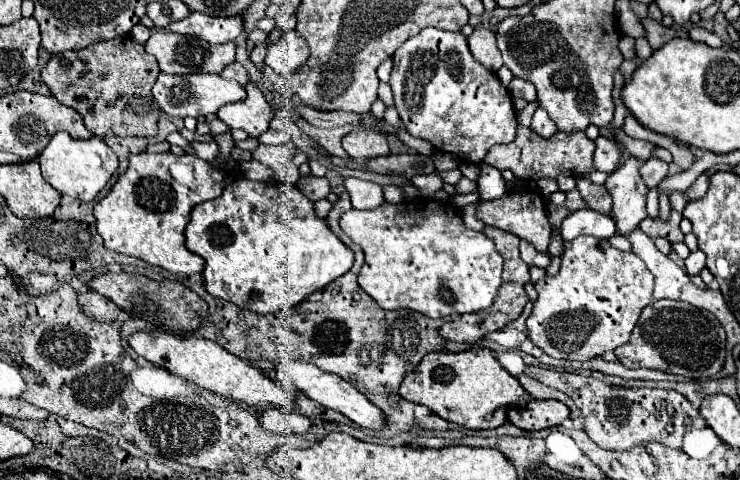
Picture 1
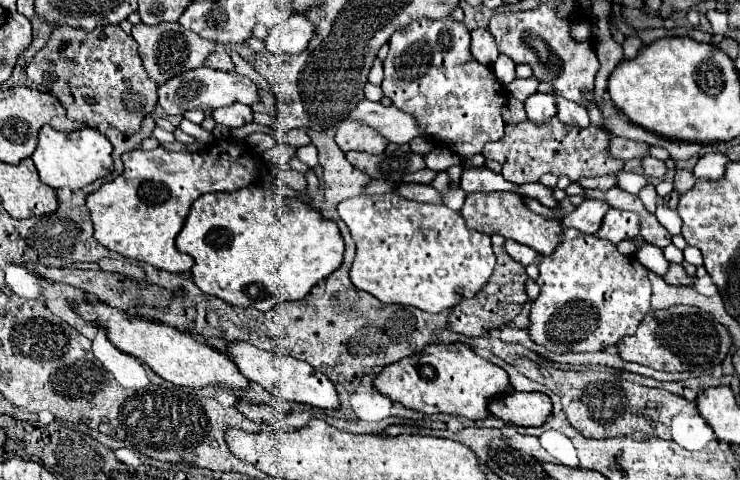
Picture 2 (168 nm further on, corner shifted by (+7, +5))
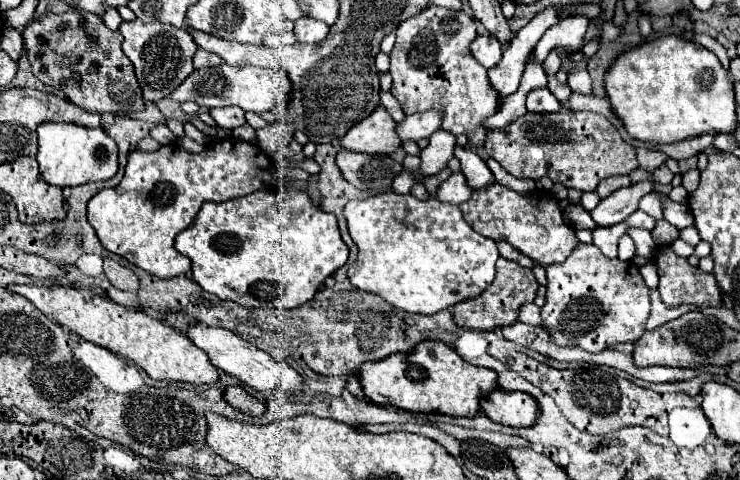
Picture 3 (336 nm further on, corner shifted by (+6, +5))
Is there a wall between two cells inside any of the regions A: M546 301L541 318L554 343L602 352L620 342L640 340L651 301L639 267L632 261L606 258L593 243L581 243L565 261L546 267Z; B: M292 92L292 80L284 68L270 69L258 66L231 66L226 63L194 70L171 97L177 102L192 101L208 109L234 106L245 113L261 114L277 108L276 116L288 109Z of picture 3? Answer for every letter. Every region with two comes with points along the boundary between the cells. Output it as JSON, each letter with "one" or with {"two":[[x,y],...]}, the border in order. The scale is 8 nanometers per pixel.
{"A":"one","B":"one"}

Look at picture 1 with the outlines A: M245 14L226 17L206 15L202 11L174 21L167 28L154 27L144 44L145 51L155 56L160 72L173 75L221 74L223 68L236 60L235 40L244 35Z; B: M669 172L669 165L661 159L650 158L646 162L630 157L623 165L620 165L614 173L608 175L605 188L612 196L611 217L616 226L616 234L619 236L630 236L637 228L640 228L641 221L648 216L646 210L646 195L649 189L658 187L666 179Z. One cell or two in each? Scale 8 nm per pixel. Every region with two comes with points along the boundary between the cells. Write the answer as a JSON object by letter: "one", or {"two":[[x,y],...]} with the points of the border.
{"A":{"two":[[165,29],[196,36],[208,42],[233,42]]},"B":{"two":[[644,162],[638,168],[638,173],[642,181],[649,188]]}}

